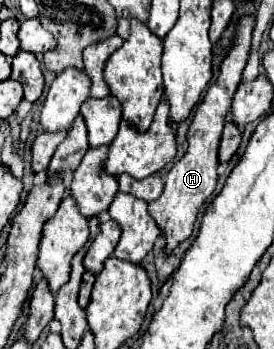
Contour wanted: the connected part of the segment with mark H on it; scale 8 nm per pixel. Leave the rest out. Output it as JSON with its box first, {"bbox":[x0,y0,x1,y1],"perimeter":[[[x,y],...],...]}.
{"bbox":[149,17,255,255],"perimeter":[[[245,17],[241,19],[237,33],[235,33],[235,41],[233,41],[233,49],[231,53],[225,57],[225,61],[221,63],[221,73],[217,83],[213,83],[209,87],[209,91],[205,93],[201,105],[197,107],[193,121],[189,125],[187,131],[187,151],[185,155],[169,169],[167,177],[165,177],[165,185],[163,185],[163,193],[157,201],[149,203],[149,215],[155,219],[157,227],[161,229],[163,237],[165,237],[165,253],[169,255],[181,241],[185,241],[191,233],[193,233],[193,225],[197,219],[197,211],[199,207],[205,203],[205,199],[213,193],[215,185],[217,185],[217,143],[221,139],[221,131],[225,125],[225,113],[231,107],[235,89],[241,81],[243,69],[247,65],[249,59],[249,51],[251,51],[251,33],[255,27],[255,19],[253,17]]]}

